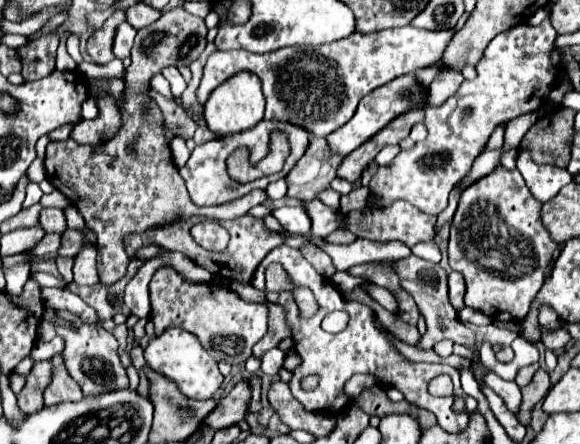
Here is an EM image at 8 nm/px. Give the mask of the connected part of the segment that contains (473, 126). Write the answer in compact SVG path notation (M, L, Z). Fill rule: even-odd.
M549 18L539 26L519 24L497 34L477 64L479 76L471 82L465 80L455 96L441 106L427 108L427 138L413 148L399 152L389 166L377 166L367 186L369 196L377 198L381 208L391 206L395 200L407 200L425 214L437 216L445 210L451 188L469 174L473 160L479 156L495 126L519 114L537 110L559 80L559 68L553 66L549 58L555 36L557 32ZM463 108L473 108L473 114L463 118Z

